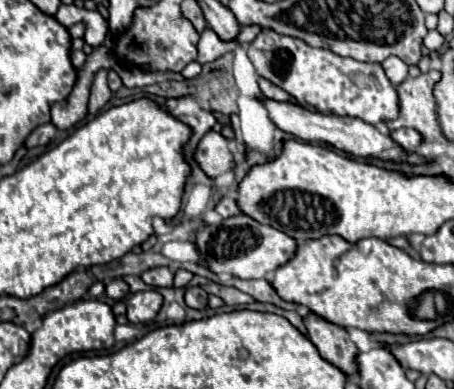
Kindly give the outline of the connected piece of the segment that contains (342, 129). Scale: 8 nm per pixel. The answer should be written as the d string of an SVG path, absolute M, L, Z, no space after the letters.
M262 96L262 104L268 110L270 120L284 132L306 140L306 142L324 142L330 144L338 150L350 152L354 156L362 156L362 158L380 158L380 160L394 160L394 162L410 162L410 164L418 164L424 158L418 154L408 154L404 152L396 142L392 142L392 138L388 134L382 134L376 126L366 124L358 118L350 118L350 116L334 116L334 114L320 114L320 112L312 112L304 106L292 104L292 102L276 102L270 100L266 96Z

